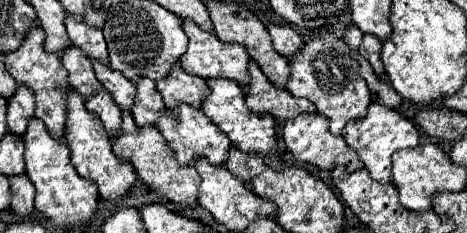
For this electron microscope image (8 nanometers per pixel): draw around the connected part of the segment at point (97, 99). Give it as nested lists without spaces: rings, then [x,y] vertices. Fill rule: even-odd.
[[[104,87],[86,99],[86,107],[104,121],[104,127],[110,137],[114,137],[120,131],[122,109],[116,107],[116,101]]]

